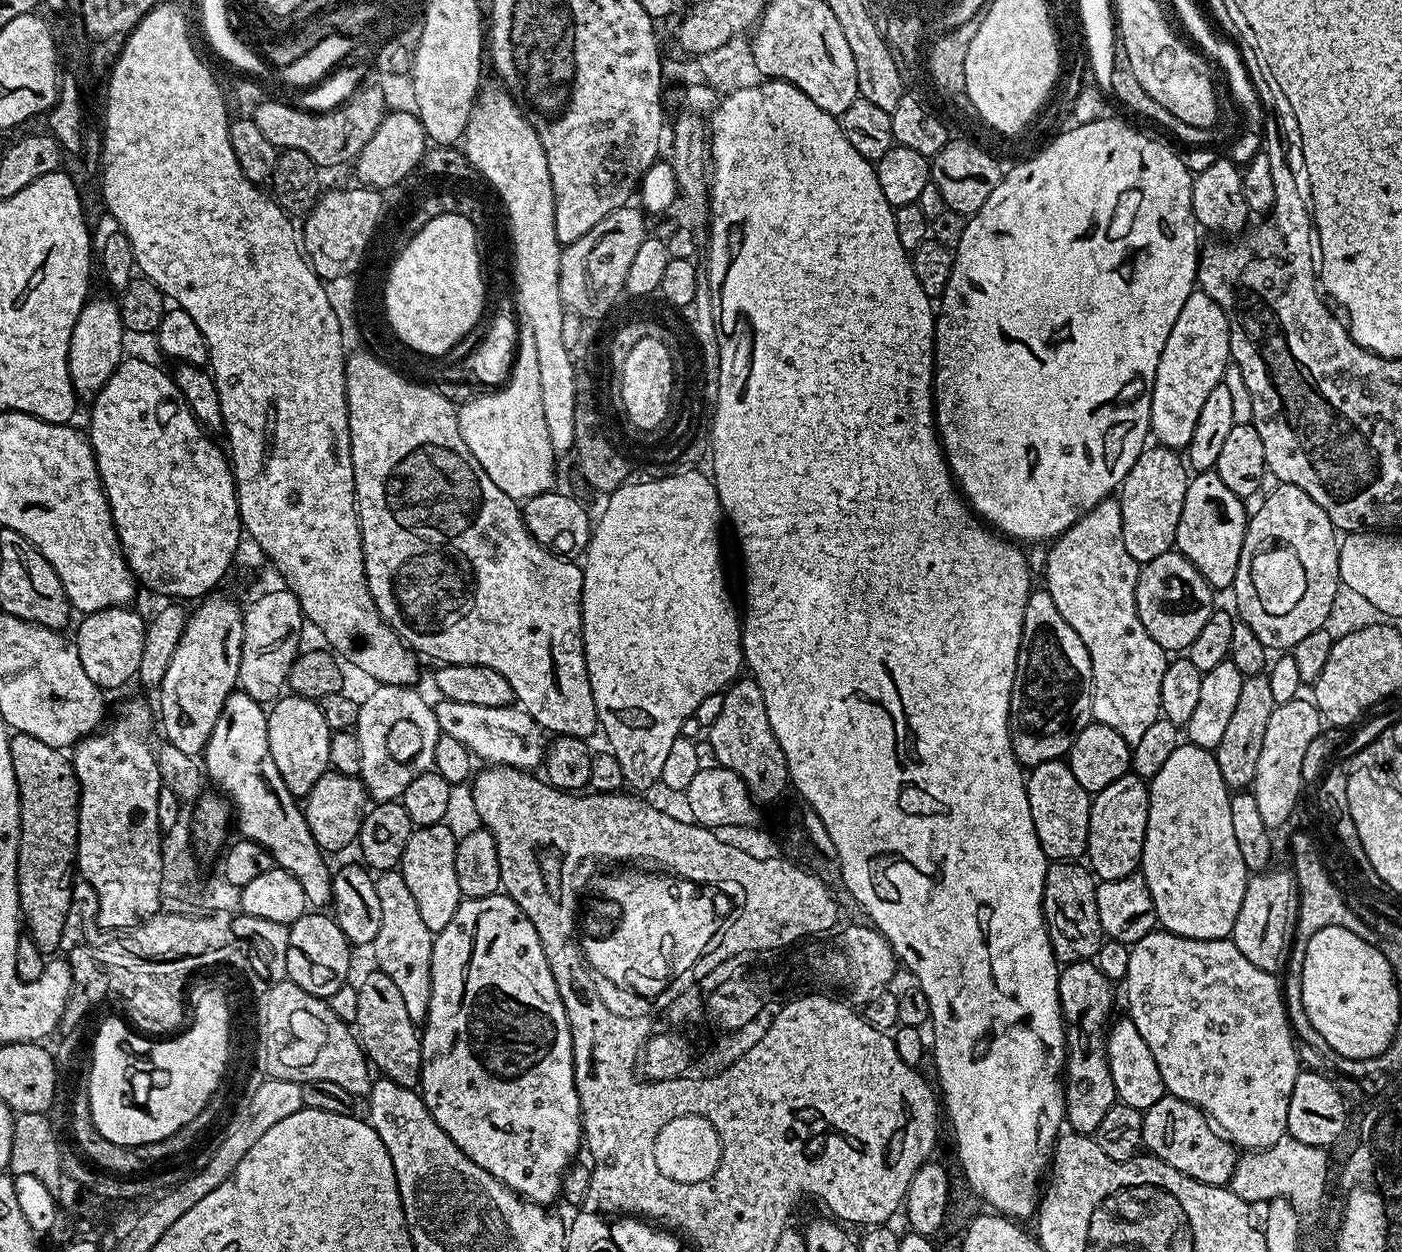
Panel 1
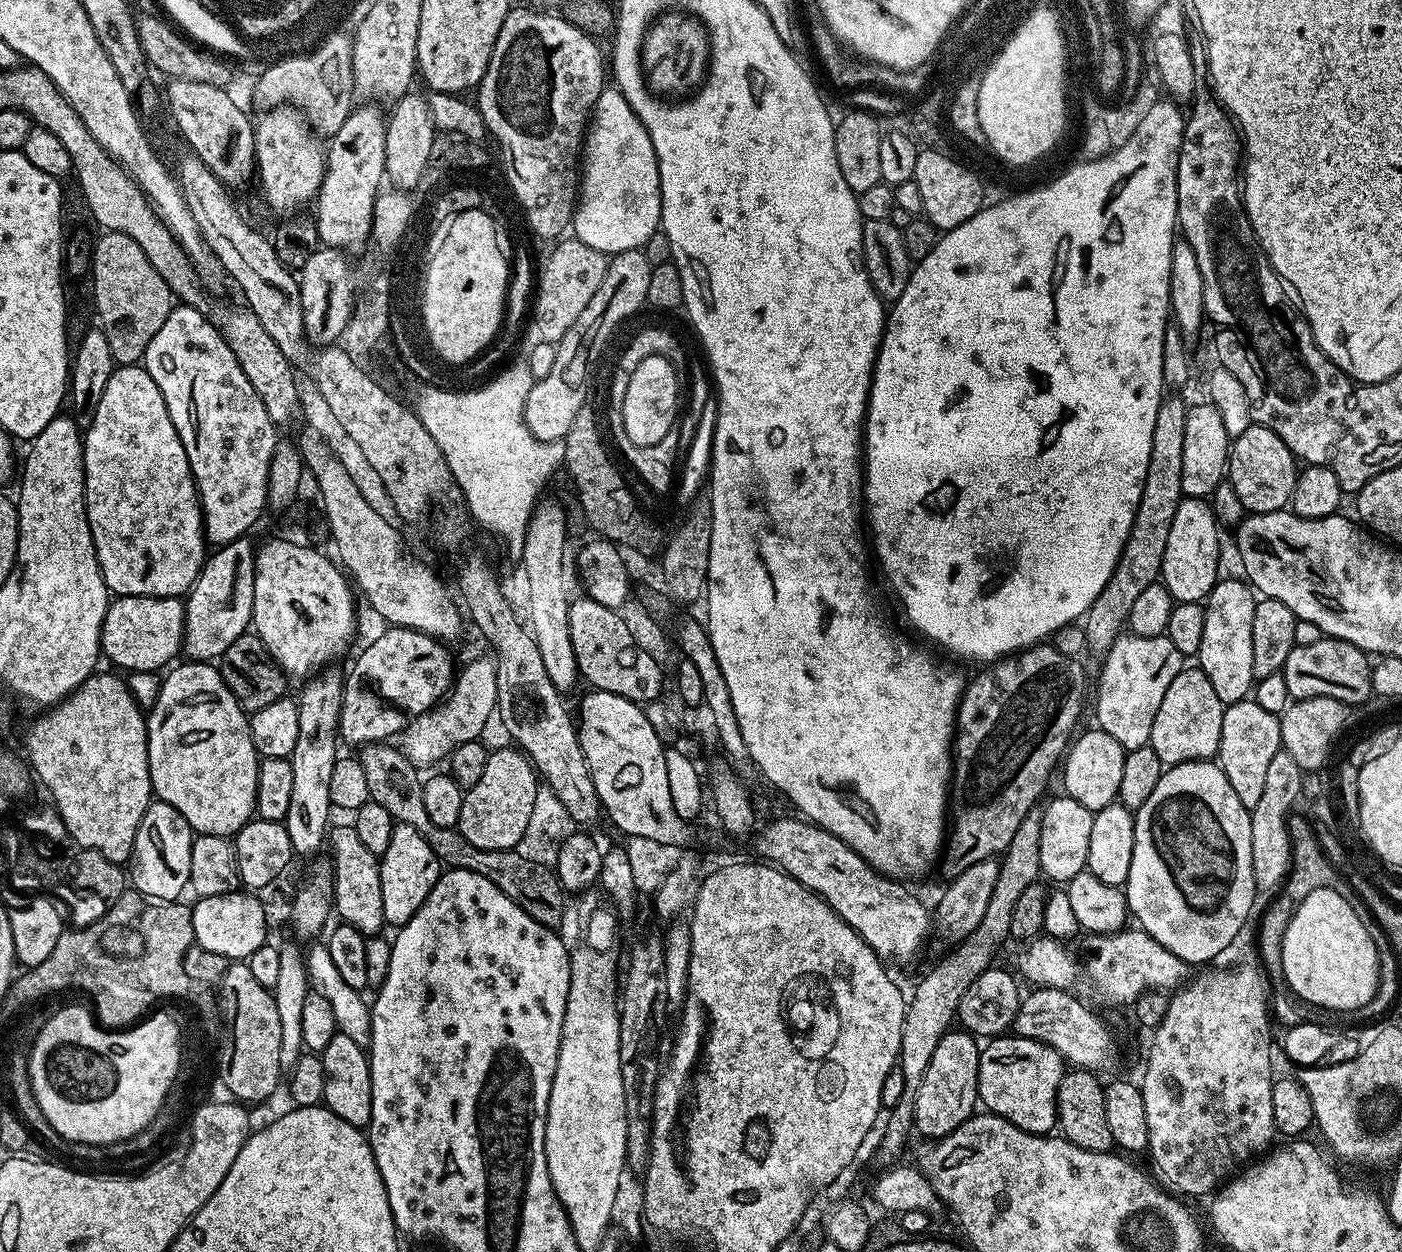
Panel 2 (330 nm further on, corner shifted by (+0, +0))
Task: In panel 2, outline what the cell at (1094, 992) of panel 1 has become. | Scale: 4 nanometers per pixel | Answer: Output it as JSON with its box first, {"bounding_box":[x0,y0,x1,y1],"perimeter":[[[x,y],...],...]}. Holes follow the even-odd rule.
{"bounding_box":[976,1034,1065,1133],"perimeter":[[[1001,1034],[980,1049],[976,1087],[979,1103],[983,1107],[985,1104],[991,1115],[1005,1116],[1023,1132],[1051,1133],[1058,1124],[1056,1095],[1065,1071],[1065,1060],[1050,1045],[1015,1034]]]}

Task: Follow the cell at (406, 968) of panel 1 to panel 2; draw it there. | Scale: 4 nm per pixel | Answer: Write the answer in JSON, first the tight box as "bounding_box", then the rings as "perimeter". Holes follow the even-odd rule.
{"bounding_box":[330,827,385,937],"perimeter":[[[333,827],[330,832],[330,863],[333,876],[334,912],[345,924],[354,926],[364,937],[379,936],[385,931],[384,915],[382,914],[382,878],[380,862],[366,845],[358,838],[355,827]]]}

